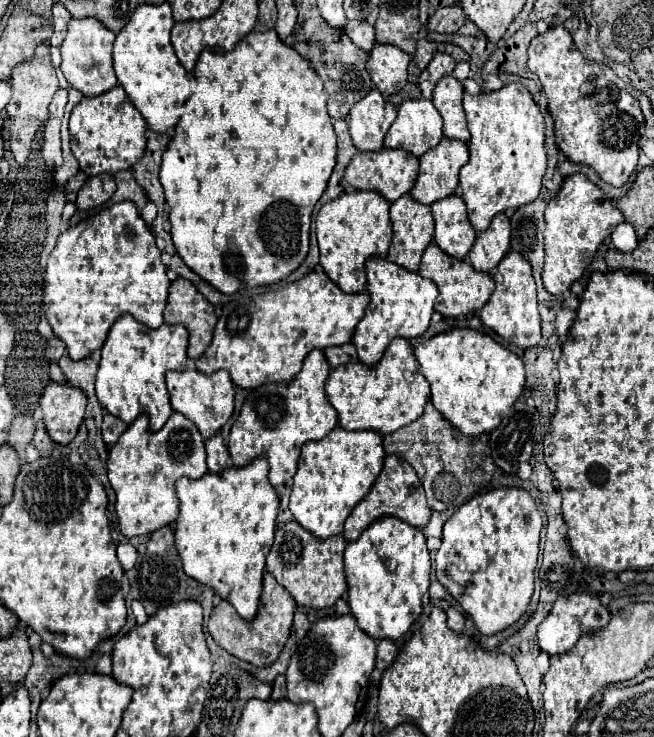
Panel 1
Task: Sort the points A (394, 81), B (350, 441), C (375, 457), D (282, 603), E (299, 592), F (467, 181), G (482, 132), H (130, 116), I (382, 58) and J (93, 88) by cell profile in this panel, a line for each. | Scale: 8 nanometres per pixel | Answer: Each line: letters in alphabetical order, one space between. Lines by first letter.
A I
B C
D
E
F G
H
J

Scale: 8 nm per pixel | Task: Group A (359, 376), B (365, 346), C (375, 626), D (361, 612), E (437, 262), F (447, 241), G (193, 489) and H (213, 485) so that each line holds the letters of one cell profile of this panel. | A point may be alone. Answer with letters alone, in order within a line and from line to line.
A
B
C D
E
F
G H

